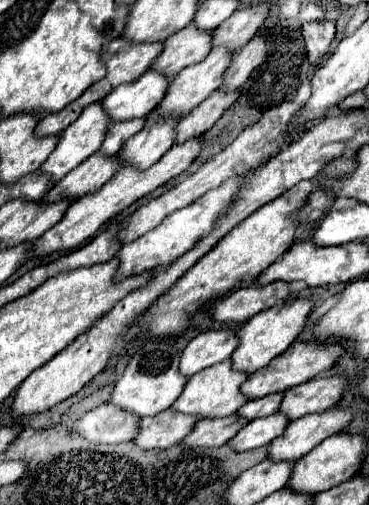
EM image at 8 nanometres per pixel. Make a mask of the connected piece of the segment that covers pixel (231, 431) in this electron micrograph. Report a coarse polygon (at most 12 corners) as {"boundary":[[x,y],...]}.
{"boundary":[[200,419],[182,441],[192,447],[228,443],[248,419]]}

